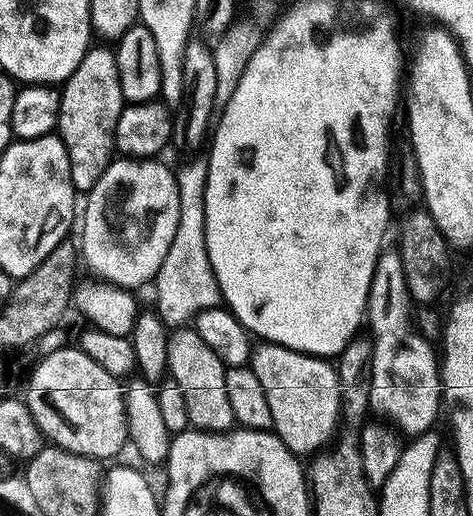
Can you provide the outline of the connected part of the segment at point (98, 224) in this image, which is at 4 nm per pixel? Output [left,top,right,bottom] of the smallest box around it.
[78,158,178,290]

